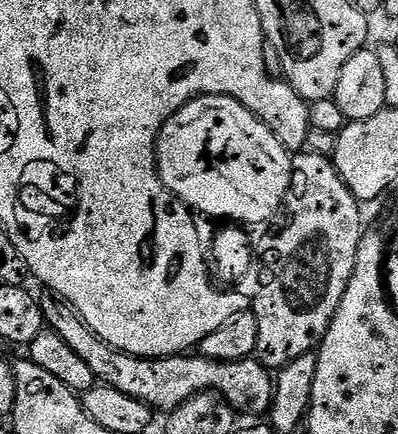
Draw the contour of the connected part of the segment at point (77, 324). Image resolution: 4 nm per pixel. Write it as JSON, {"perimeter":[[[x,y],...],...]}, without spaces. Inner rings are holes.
{"perimeter":[[[46,291],[43,296],[39,301],[46,327],[61,336],[86,361],[94,379],[123,392],[123,396],[146,402],[154,411],[172,412],[196,394],[210,392],[222,395],[234,411],[240,413],[242,410],[245,414],[264,415],[273,405],[274,375],[263,363],[253,358],[245,358],[242,362],[216,362],[200,356],[189,358],[193,356],[185,354],[175,354],[171,358],[140,358],[134,354],[125,354],[102,341],[77,314],[74,306],[63,300],[58,293]]]}

